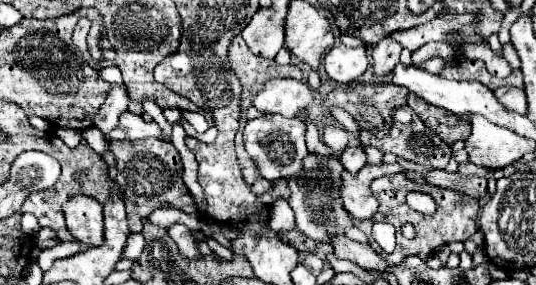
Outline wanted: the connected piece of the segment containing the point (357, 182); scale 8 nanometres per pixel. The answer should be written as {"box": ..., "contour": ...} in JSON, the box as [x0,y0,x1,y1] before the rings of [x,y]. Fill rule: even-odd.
{"box":[341,163,402,220],"contour":[[[395,163],[381,166],[363,166],[359,174],[343,172],[341,196],[343,196],[345,210],[349,210],[349,214],[353,214],[353,218],[357,218],[357,220],[373,220],[373,216],[377,214],[379,202],[369,188],[371,182],[377,176],[396,174],[402,171],[401,166]]]}

